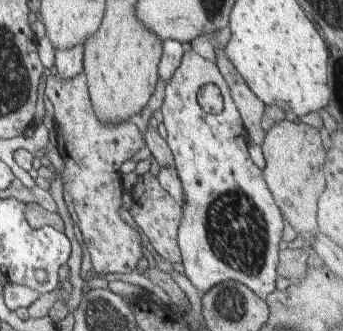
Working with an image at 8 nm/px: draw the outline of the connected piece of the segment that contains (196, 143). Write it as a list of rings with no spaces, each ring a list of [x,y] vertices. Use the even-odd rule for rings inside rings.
[[[193,50],[184,52],[179,67],[166,83],[165,97],[160,110],[163,114],[162,123],[167,130],[167,145],[174,157],[173,166],[183,188],[183,219],[178,229],[178,244],[185,275],[201,295],[218,283],[238,281],[265,300],[276,288],[283,217],[261,169],[255,166],[251,159],[246,145],[248,131],[244,128],[229,85],[216,63],[207,61]],[[205,84],[219,85],[223,95],[224,110],[217,115],[205,113],[197,101],[198,91]]]

